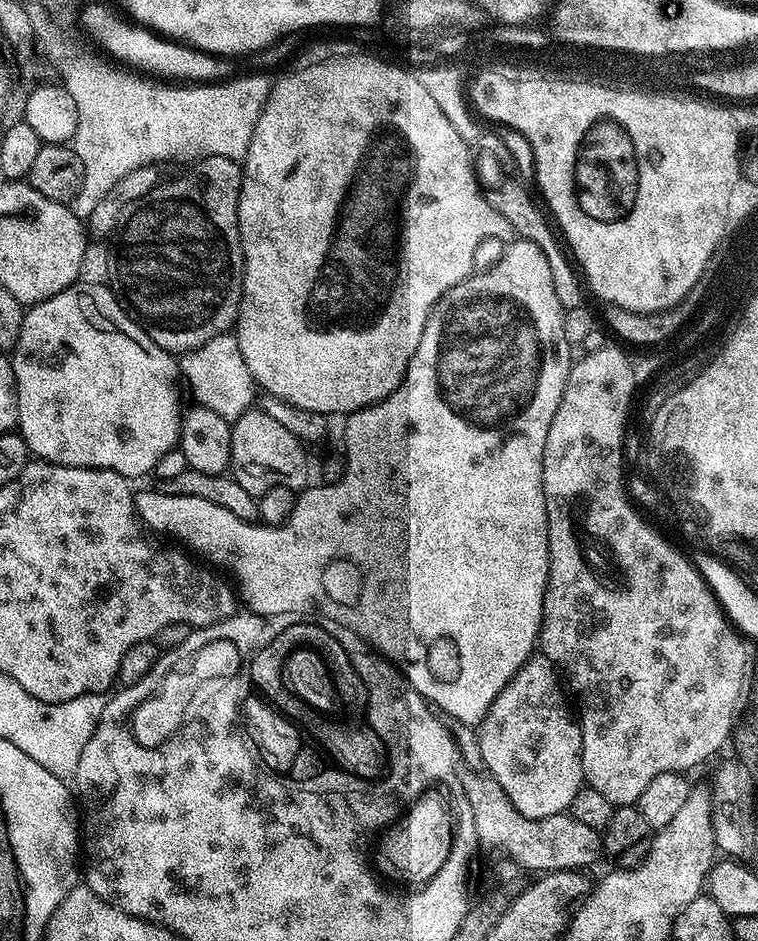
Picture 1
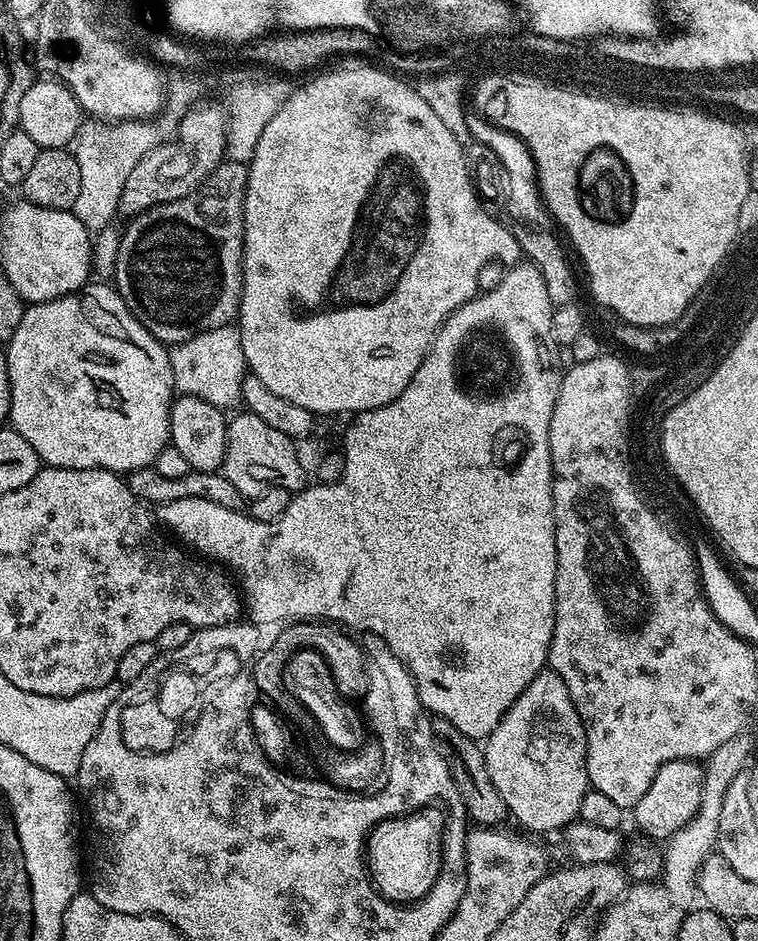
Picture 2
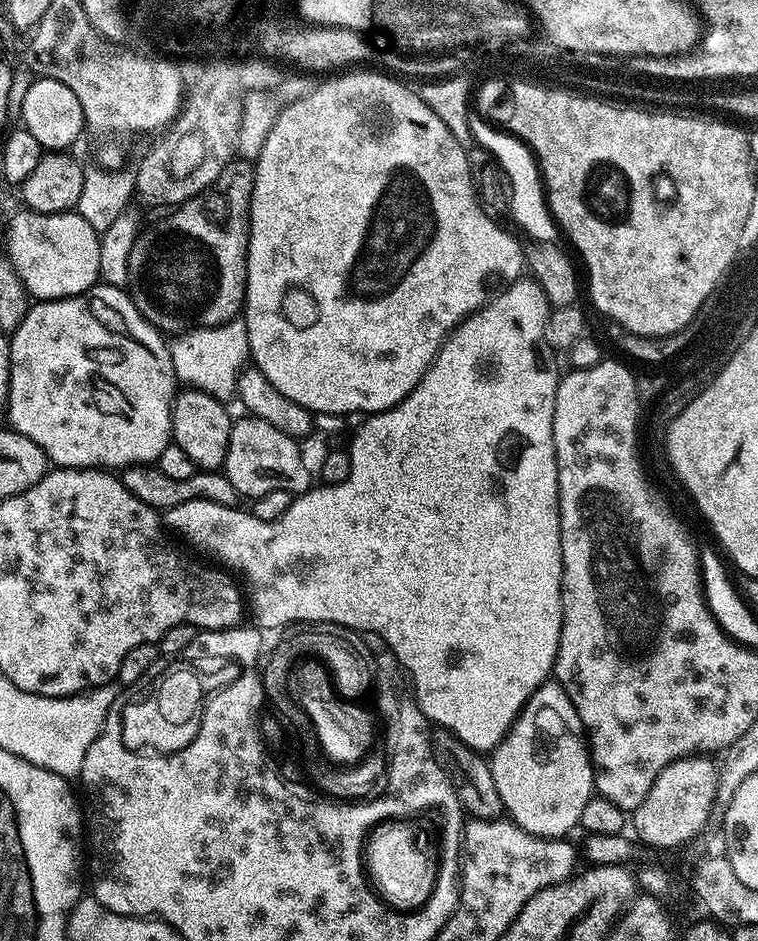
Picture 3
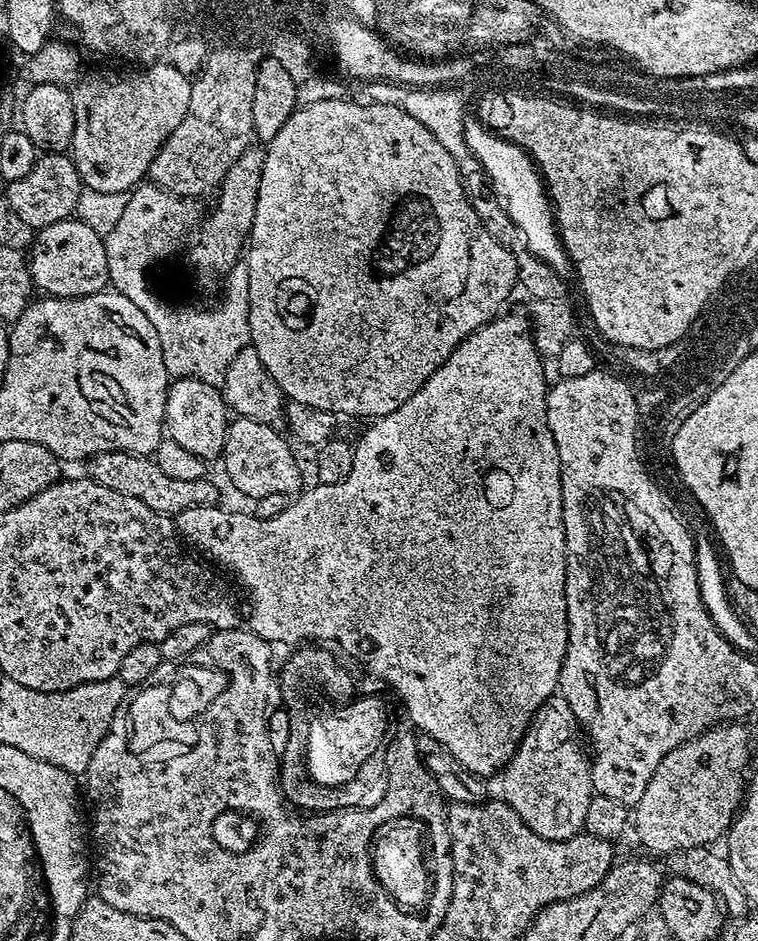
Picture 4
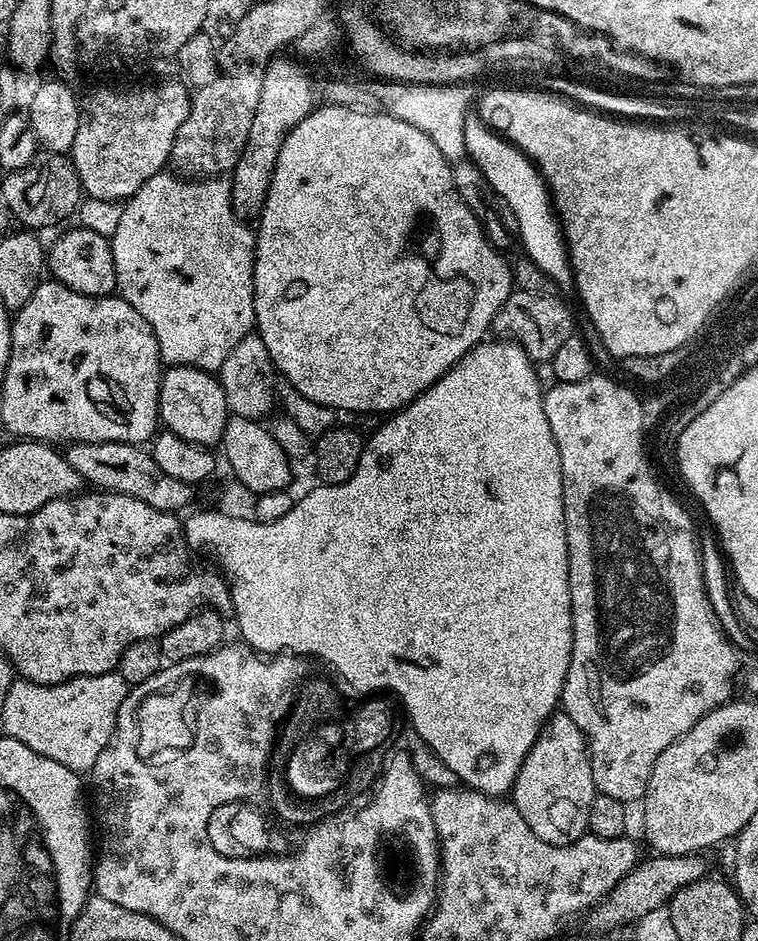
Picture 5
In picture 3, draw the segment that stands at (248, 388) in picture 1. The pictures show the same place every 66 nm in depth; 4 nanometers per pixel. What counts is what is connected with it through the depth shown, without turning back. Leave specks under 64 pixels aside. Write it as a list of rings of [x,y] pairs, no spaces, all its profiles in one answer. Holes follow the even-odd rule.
[[[235,318],[209,328],[192,326],[172,337],[168,349],[174,362],[177,381],[181,385],[210,394],[215,400],[231,401],[236,395],[236,382],[250,356],[248,331],[243,319]]]

